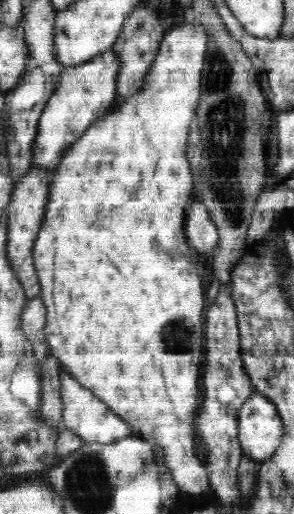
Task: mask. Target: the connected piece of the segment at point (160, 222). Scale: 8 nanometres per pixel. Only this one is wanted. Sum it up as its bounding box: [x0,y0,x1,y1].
[32,22,209,496]

